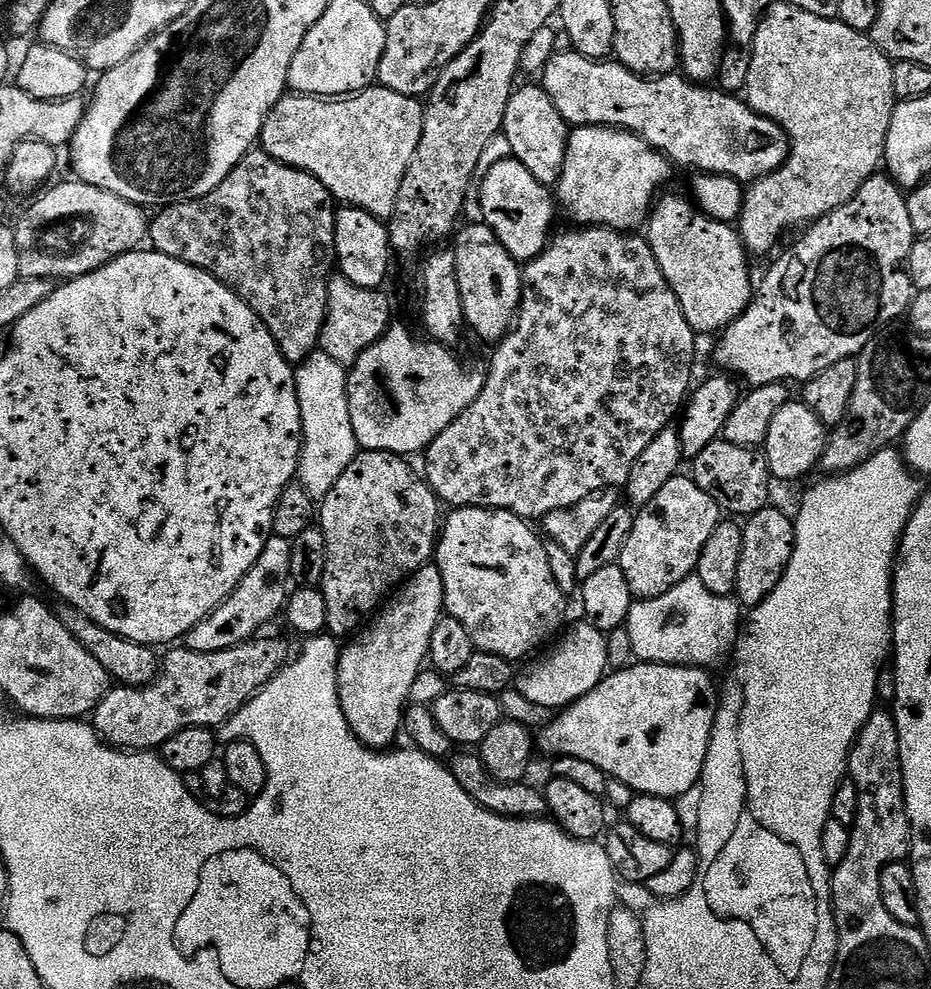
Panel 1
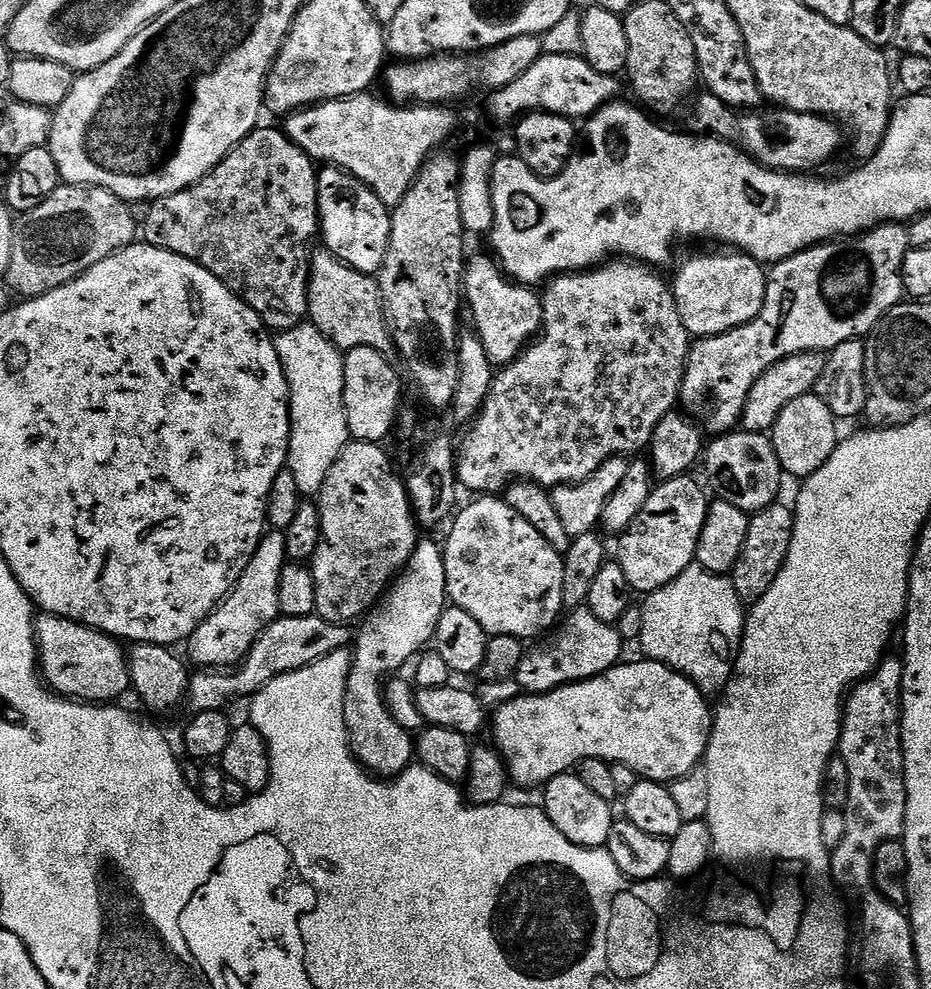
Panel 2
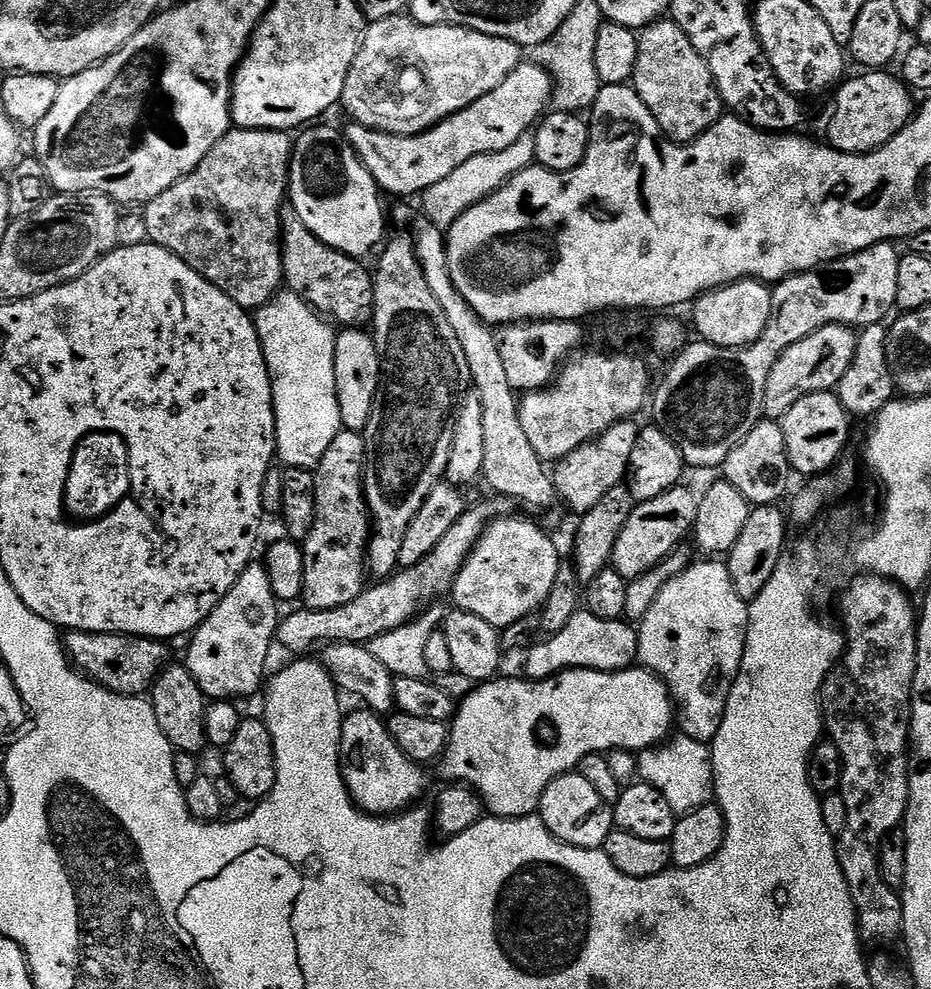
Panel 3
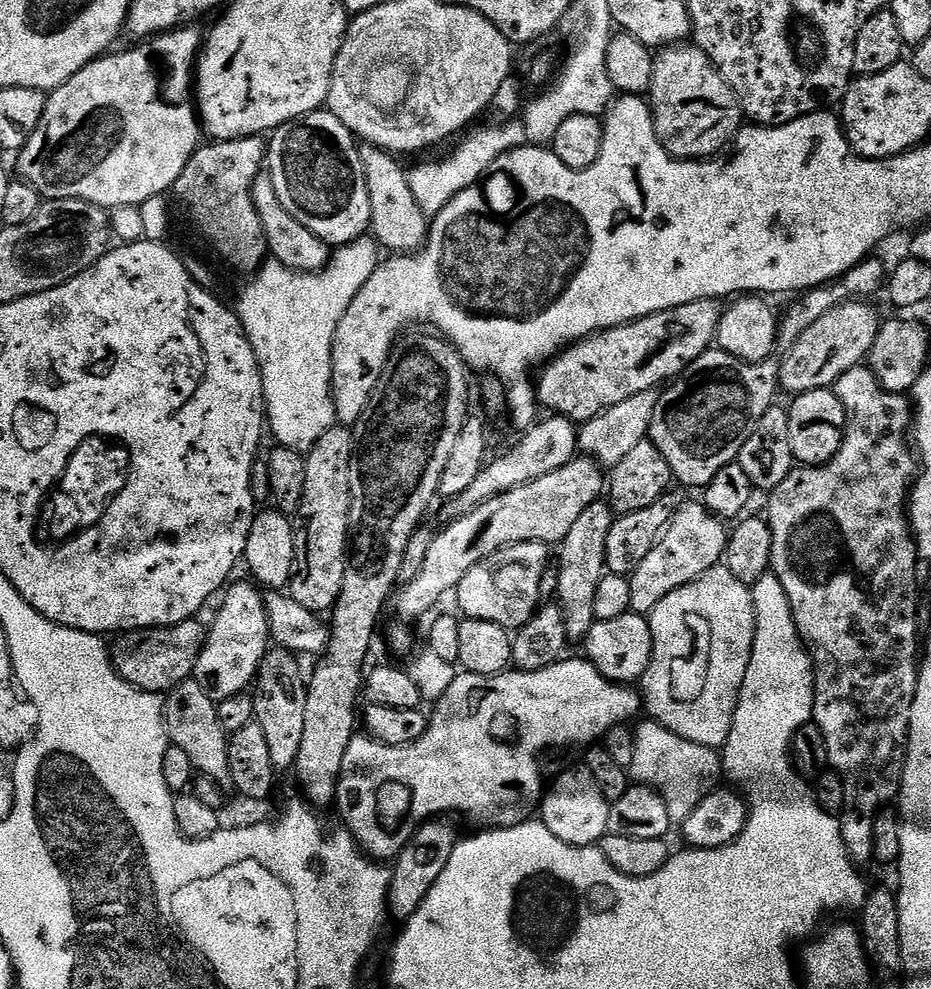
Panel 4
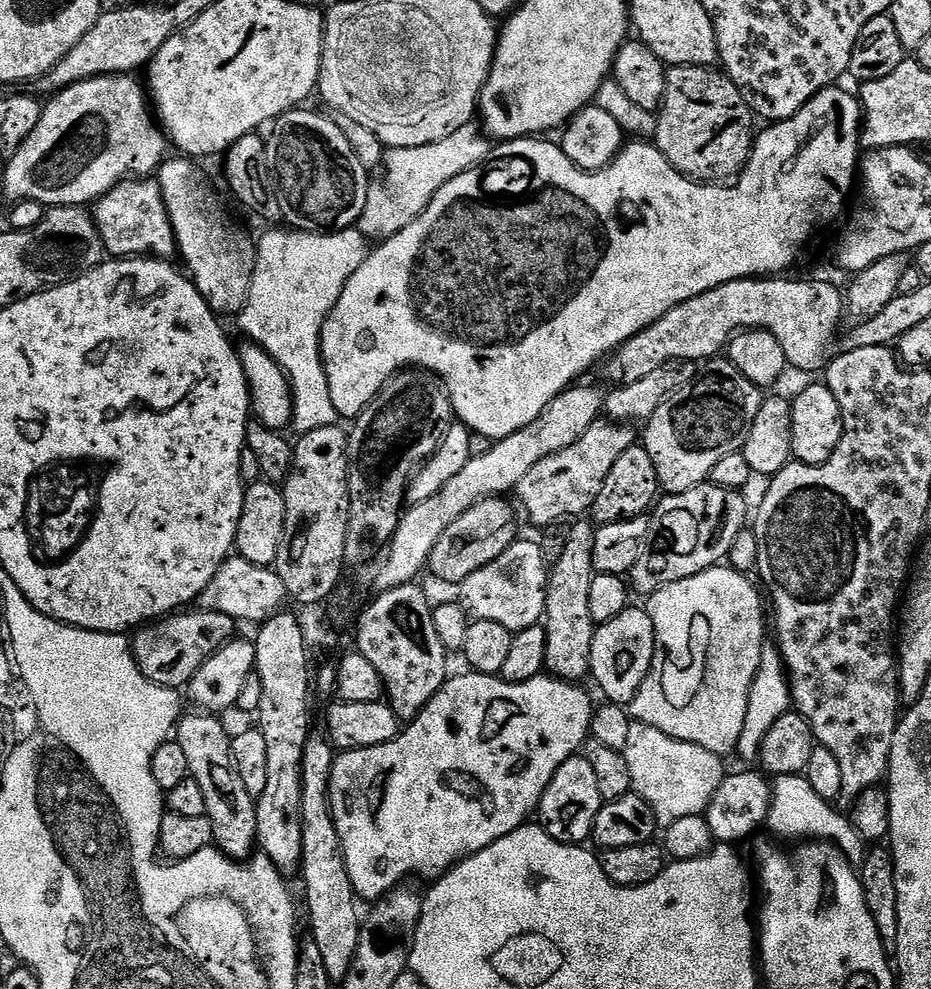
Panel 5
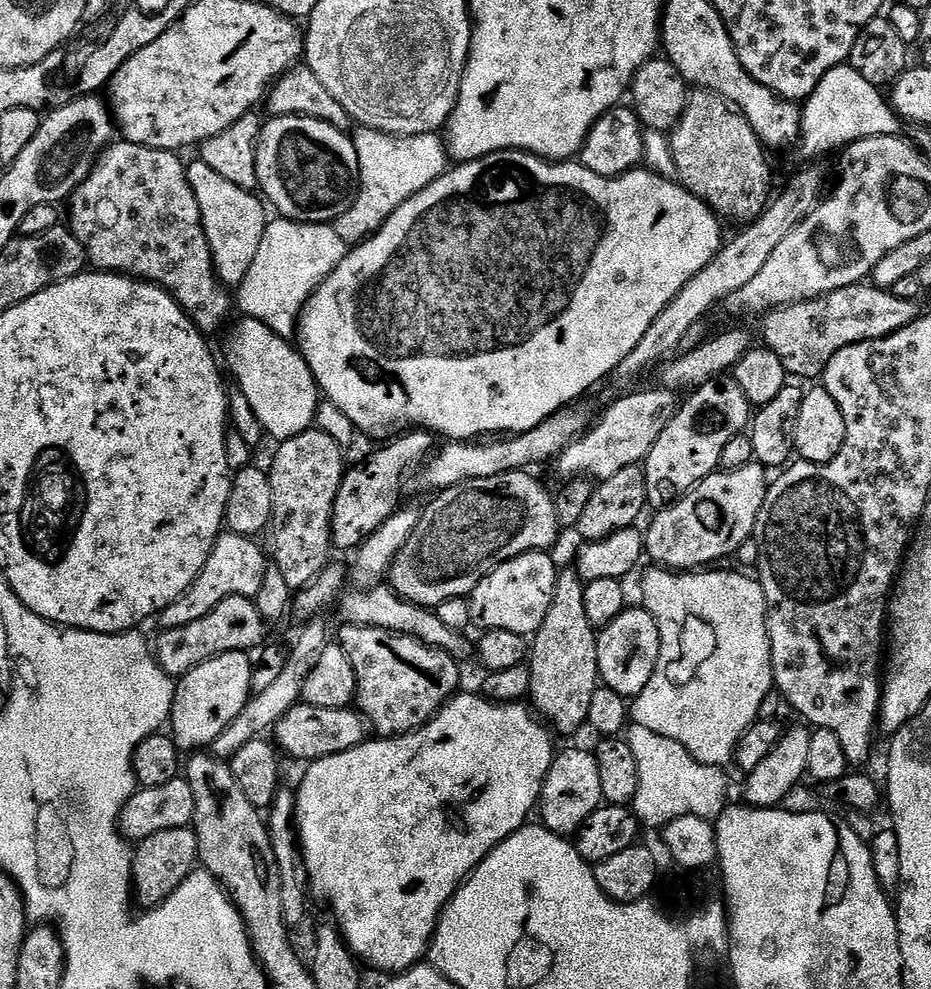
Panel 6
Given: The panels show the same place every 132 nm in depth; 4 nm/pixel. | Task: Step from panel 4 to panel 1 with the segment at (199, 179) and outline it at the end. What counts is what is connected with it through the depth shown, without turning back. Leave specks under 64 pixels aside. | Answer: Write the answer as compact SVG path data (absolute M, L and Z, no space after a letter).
M253 150L247 152L241 158L238 166L234 166L234 170L230 170L230 174L226 174L224 181L214 190L210 190L210 194L206 194L202 198L182 200L161 207L157 211L160 213L156 217L154 215L151 217L147 239L150 244L152 240L151 247L155 251L166 254L178 262L186 262L190 266L200 268L203 272L210 273L215 280L222 282L230 291L241 296L244 299L244 304L250 306L250 310L254 314L258 314L261 325L274 338L277 349L284 356L285 361L289 365L298 366L311 352L317 351L320 343L320 331L324 325L326 310L328 309L328 282L333 275L334 261L336 260L337 211L338 208L332 199L332 195L326 190L326 186L322 186L322 182L318 182L318 178L314 178L308 172L298 170L294 166L286 166L282 162L270 158L270 154L266 154L262 150Z

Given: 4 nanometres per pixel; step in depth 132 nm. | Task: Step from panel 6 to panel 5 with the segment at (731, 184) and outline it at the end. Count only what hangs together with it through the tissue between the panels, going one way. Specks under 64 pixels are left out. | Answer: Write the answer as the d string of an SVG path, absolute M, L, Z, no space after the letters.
M669 67L666 94L659 106L656 120L657 132L654 143L660 153L684 176L701 182L728 182L739 177L748 164L754 139L752 111L746 98L740 93L739 86L727 74L715 67Z

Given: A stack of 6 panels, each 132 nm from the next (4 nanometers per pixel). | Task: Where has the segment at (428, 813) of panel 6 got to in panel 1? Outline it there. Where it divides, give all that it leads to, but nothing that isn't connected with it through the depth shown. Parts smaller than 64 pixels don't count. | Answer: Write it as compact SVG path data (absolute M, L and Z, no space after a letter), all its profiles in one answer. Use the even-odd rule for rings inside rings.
M429 562L418 569L414 575L409 576L402 585L402 591L404 593L388 609L385 607L367 627L357 631L351 637L348 643L352 644L345 643L343 645L340 653L340 665L336 671L336 685L340 691L342 714L353 734L367 748L373 750L391 749L395 745L392 743L395 742L396 735L398 737L401 735L406 698L410 694L410 686L414 686L414 678L425 667L434 626L438 626L444 612L442 574L435 563ZM636 662L627 668L609 671L608 675L604 677L604 681L594 690L590 690L590 694L578 698L559 714L556 714L549 725L539 729L539 751L541 748L541 750L548 755L548 758L558 756L582 758L582 762L590 762L592 765L598 766L598 770L602 770L609 778L617 780L618 782L626 782L626 786L630 786L633 793L636 794L667 796L669 798L686 794L686 790L690 790L691 787L699 785L700 783L700 775L704 773L706 754L708 753L710 742L712 741L712 731L714 730L714 722L716 721L718 684L712 681L712 676L708 672L711 671L705 670L704 668L685 668L675 664L645 664L643 662Z

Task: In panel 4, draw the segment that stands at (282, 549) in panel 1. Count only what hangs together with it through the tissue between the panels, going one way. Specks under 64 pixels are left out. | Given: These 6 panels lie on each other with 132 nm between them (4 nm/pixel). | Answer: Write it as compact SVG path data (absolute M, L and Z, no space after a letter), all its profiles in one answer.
M233 583L223 593L224 601L216 612L212 628L210 624L207 629L204 649L196 663L194 678L202 686L202 690L206 690L206 694L210 694L210 698L217 702L243 693L255 681L260 663L270 650L264 596L255 583L247 583Z

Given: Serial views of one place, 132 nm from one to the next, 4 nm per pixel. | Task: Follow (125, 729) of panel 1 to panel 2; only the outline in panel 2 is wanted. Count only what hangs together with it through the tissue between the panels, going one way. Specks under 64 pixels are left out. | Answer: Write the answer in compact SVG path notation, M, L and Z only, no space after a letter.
M315 614L310 616L280 616L260 635L248 655L235 665L234 673L228 670L200 670L191 677L187 699L192 700L192 712L221 711L236 695L251 698L262 691L274 678L302 670L339 648L353 643L354 632L343 624L331 624Z

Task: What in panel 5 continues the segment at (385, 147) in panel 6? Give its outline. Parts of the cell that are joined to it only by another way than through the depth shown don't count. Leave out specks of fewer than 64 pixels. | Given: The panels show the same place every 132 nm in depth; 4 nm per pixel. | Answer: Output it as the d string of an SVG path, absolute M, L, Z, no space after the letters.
M473 122L454 130L450 138L442 138L437 144L414 146L413 148L387 149L382 165L384 184L369 187L366 210L362 210L358 227L370 242L389 240L394 234L406 230L430 206L434 194L446 186L458 174L471 168L480 168L490 156L489 137L479 123Z

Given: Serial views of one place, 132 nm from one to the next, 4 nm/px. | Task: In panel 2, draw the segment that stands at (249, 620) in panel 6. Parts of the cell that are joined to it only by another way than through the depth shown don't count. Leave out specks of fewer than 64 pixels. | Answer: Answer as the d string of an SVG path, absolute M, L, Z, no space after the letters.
M40 614L35 617L36 647L38 649L38 671L47 687L58 696L71 698L77 702L106 704L116 702L120 695L131 689L132 679L128 669L126 648L115 636L107 636L97 628L87 628L73 620L61 616Z

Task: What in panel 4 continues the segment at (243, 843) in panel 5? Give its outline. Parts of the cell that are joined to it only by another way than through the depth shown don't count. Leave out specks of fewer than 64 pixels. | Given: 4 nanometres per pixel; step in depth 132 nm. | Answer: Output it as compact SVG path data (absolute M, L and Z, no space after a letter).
M195 678L183 680L163 697L164 729L168 731L171 747L186 750L190 762L194 762L197 773L214 778L218 786L225 790L232 788L230 778L230 754L228 753L229 733L224 731L219 721L217 701L202 690L202 686Z

